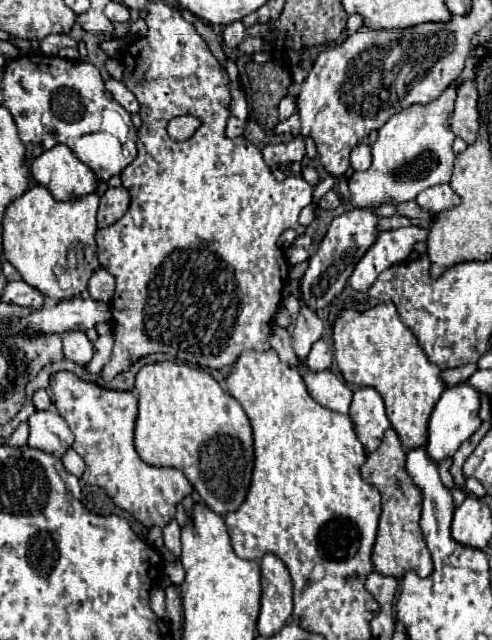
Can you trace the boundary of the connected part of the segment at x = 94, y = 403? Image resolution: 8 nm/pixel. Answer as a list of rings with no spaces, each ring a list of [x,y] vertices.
[[[71,371],[55,373],[49,381],[49,393],[51,393],[51,399],[53,399],[59,415],[65,419],[71,433],[75,435],[73,449],[85,461],[85,473],[81,479],[89,485],[99,485],[101,489],[105,489],[107,495],[115,501],[115,505],[129,511],[145,527],[151,527],[151,525],[165,527],[175,517],[177,503],[181,503],[185,495],[191,495],[193,487],[179,469],[153,467],[153,465],[141,461],[141,457],[137,455],[137,451],[133,447],[133,429],[135,429],[135,419],[137,419],[137,393],[105,389],[105,387],[99,387],[95,381],[79,379]]]

